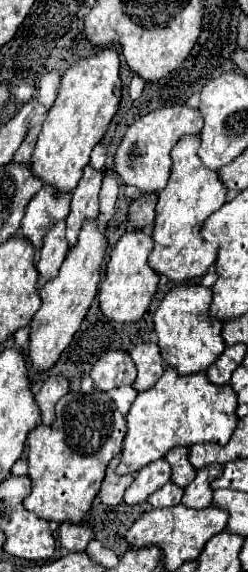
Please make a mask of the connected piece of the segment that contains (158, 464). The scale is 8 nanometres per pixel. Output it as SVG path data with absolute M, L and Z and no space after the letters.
M165 458L155 460L153 464L147 464L145 468L141 468L135 474L133 484L125 490L123 502L125 504L145 502L149 494L153 494L155 490L159 490L167 482L169 482L169 464L165 462Z

